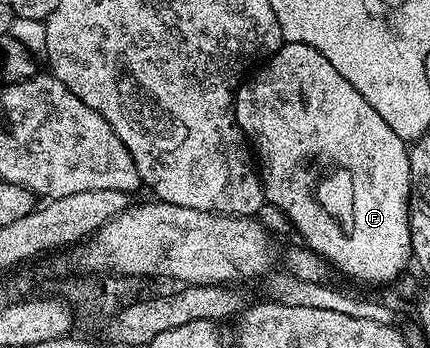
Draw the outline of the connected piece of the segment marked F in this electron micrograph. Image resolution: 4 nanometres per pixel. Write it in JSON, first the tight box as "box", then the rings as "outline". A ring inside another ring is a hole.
{"box":[233,43,413,284],"outline":[[[282,43],[281,49],[274,56],[268,57],[238,88],[233,105],[237,125],[241,127],[241,132],[255,153],[266,201],[287,214],[293,223],[294,233],[301,232],[300,239],[305,247],[324,258],[334,273],[341,275],[342,272],[349,280],[358,280],[361,284],[393,284],[405,272],[404,268],[411,264],[413,254],[409,229],[409,148],[406,141],[401,140],[399,134],[395,134],[395,130],[383,122],[383,118],[379,118],[371,102],[367,102],[363,94],[359,94],[359,90],[355,90],[355,86],[351,86],[351,82],[347,82],[347,78],[343,78],[343,74],[339,74],[339,70],[335,70],[335,66],[331,66],[323,54],[319,54],[319,50],[315,50],[315,46]]]}

